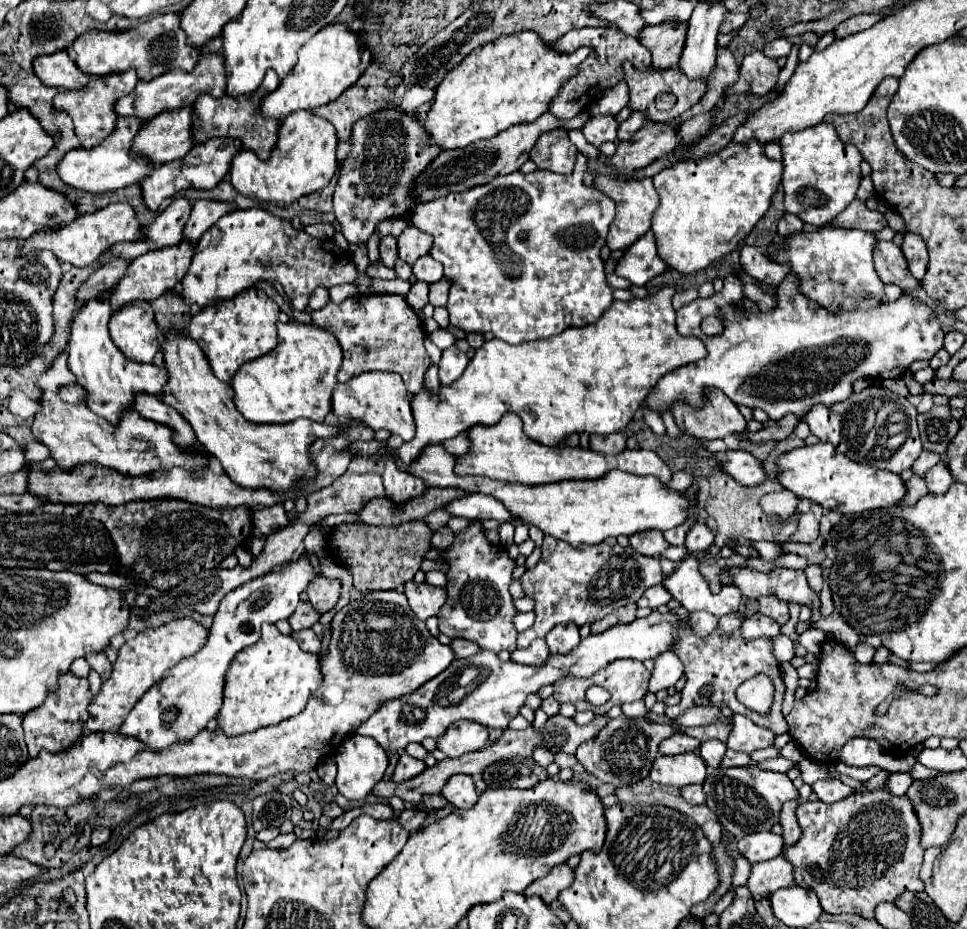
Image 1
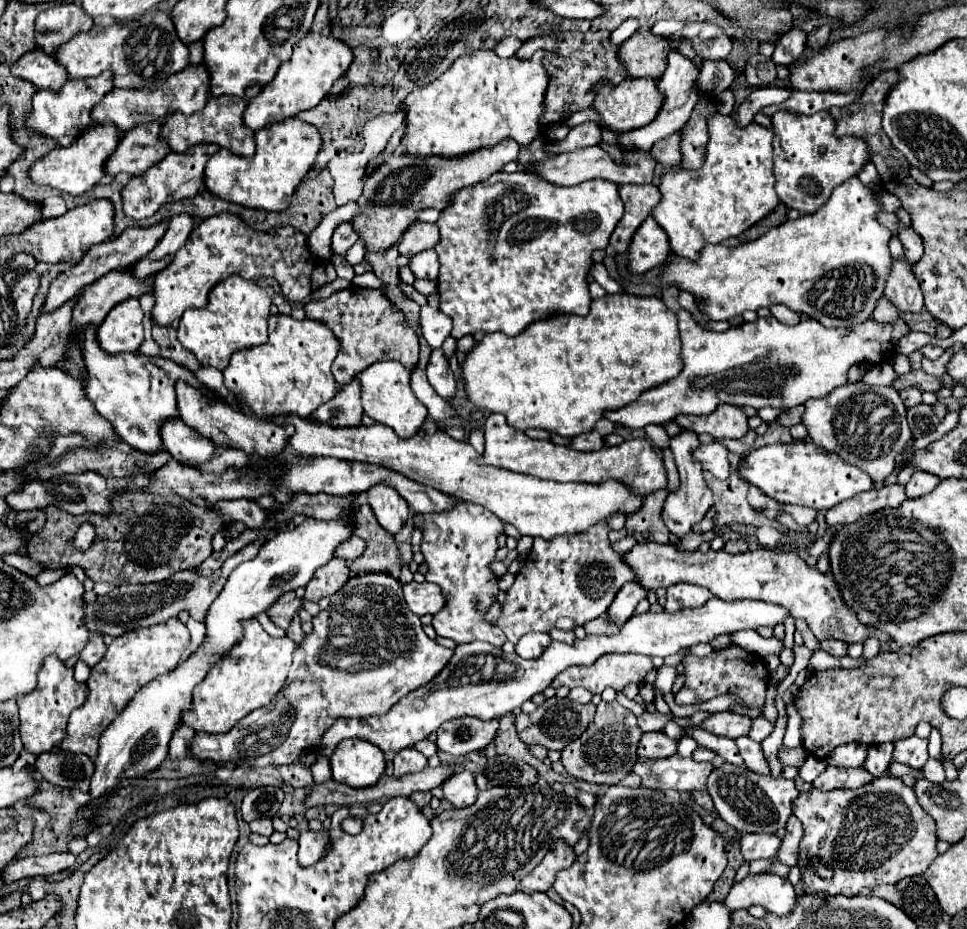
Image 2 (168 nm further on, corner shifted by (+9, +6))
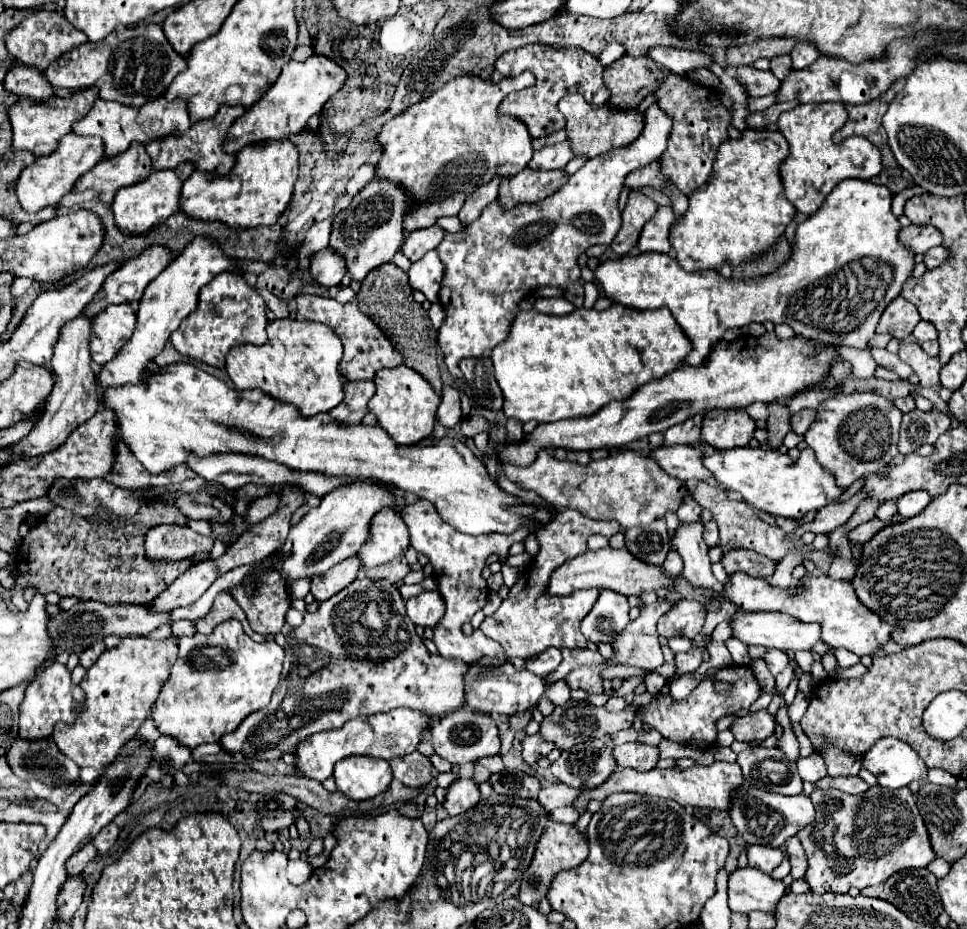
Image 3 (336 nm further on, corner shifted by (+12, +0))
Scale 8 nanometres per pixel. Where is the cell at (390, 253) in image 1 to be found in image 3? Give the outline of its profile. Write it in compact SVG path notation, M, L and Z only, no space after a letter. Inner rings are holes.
M385 263L377 271L369 271L363 279L361 291L357 293L361 313L369 315L393 341L393 345L405 355L405 365L417 371L423 379L429 381L433 389L441 393L441 377L437 367L437 331L431 327L427 311L413 299L407 273L401 271L395 263Z

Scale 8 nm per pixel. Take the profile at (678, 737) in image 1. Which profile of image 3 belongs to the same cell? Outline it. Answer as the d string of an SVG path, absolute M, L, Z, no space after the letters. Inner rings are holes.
M623 743L613 749L613 757L617 765L621 767L631 767L637 771L649 771L657 767L659 761L659 749L647 743Z

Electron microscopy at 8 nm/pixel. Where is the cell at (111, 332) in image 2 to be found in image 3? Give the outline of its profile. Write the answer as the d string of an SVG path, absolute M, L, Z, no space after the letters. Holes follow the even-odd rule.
M109 305L93 323L91 359L99 365L109 363L117 351L129 341L137 325L137 315L131 305Z

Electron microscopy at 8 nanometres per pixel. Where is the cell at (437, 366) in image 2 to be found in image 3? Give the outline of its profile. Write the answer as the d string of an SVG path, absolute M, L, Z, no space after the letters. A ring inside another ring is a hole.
M443 383L441 403L439 403L439 409L437 409L437 419L445 427L453 427L453 425L457 425L461 421L459 391L449 383Z

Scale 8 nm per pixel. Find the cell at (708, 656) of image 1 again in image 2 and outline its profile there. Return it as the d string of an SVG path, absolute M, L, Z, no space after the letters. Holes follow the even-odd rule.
M730 645L726 649L710 653L710 657L688 655L684 659L684 665L686 665L686 669L684 669L686 683L674 695L676 703L680 703L680 705L704 703L704 701L708 701L712 697L726 695L726 693L736 693L740 699L744 699L744 703L750 709L762 707L764 701L766 701L766 687L768 687L768 681L770 681L770 671L766 669L762 657L752 655L752 653L744 651L742 647Z

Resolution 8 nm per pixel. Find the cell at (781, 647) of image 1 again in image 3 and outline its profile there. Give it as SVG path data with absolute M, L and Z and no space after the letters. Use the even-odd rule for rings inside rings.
M679 599L673 603L669 613L665 613L659 619L657 631L661 637L675 637L675 635L685 635L693 639L695 635L701 633L703 623L705 623L705 607L701 601L689 601L689 599Z

